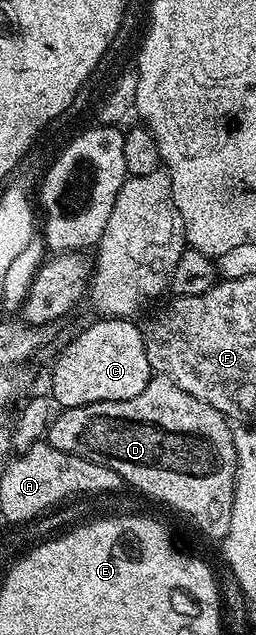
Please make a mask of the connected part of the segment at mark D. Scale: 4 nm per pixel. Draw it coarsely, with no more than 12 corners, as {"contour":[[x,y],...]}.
{"contour":[[150,376],[126,401],[61,409],[47,441],[231,527],[226,414]]}

